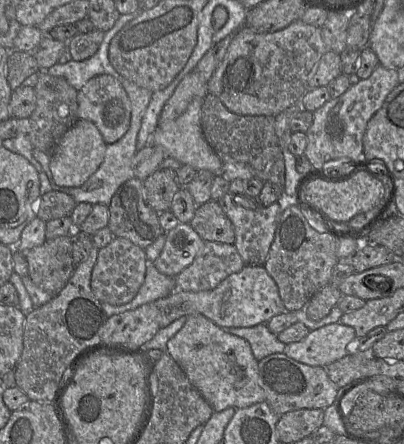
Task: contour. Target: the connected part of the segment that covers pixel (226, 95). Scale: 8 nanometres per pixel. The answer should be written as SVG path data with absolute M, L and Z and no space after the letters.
M301 19L270 33L258 33L244 26L233 37L225 57L208 81L208 92L219 98L223 105L235 114L277 116L294 104L300 103L303 95L310 89L309 78L326 52L321 28L306 24Z

